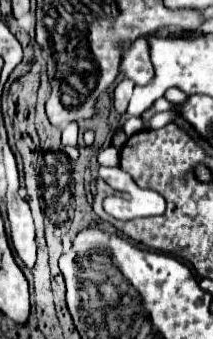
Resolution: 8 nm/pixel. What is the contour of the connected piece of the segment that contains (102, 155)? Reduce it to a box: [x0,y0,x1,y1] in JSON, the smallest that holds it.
[98,147,120,167]

